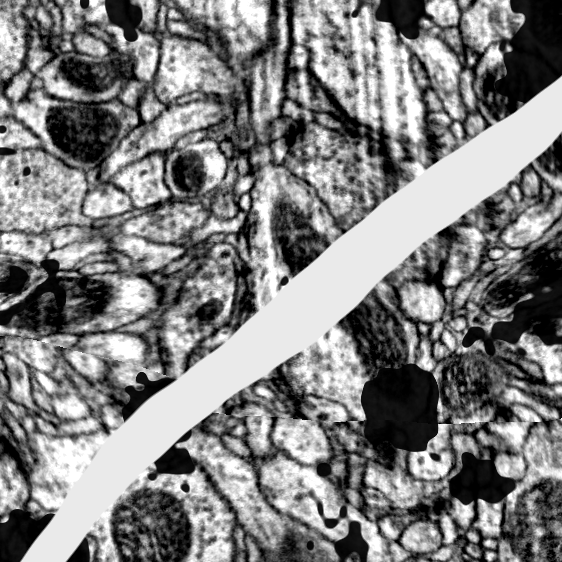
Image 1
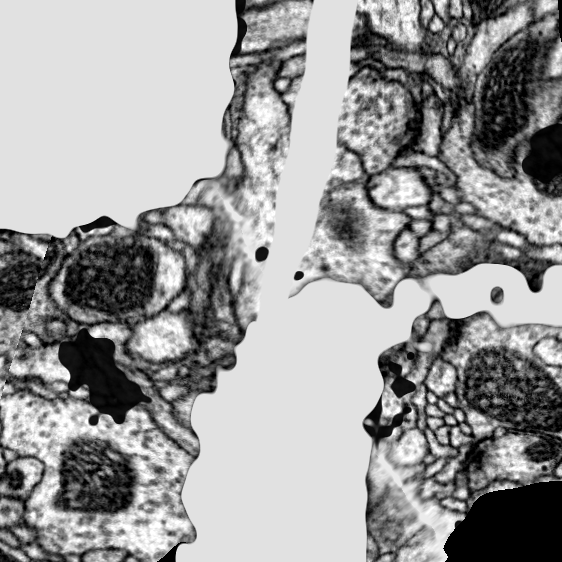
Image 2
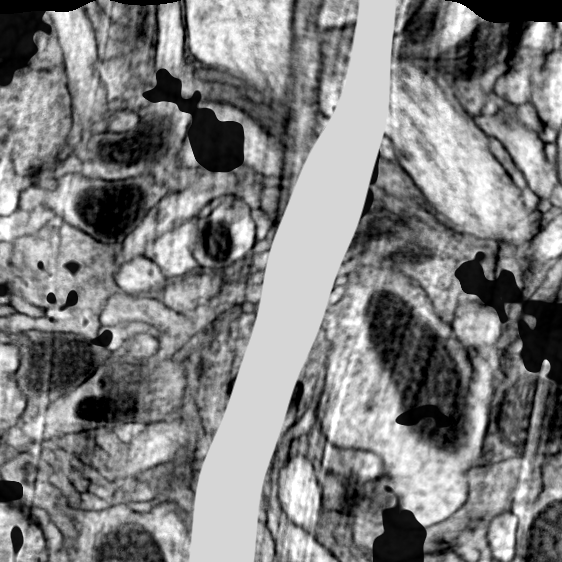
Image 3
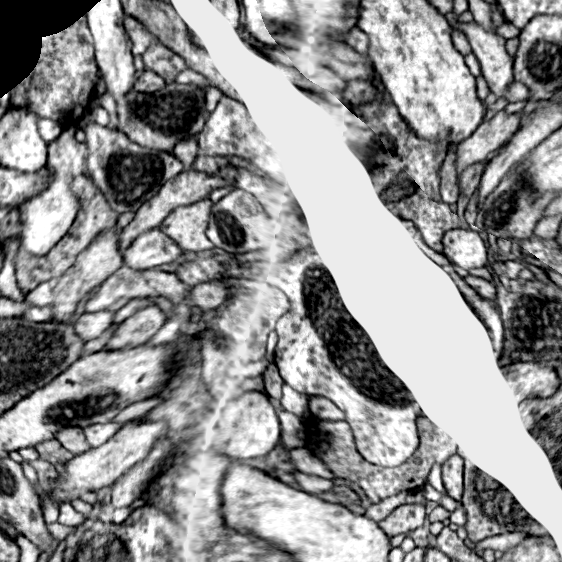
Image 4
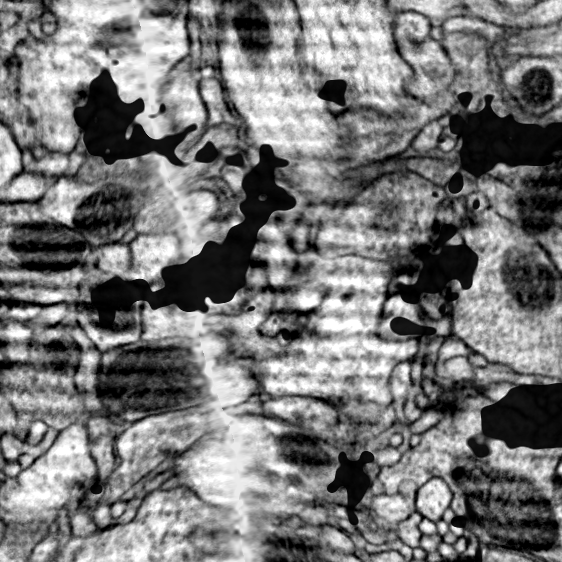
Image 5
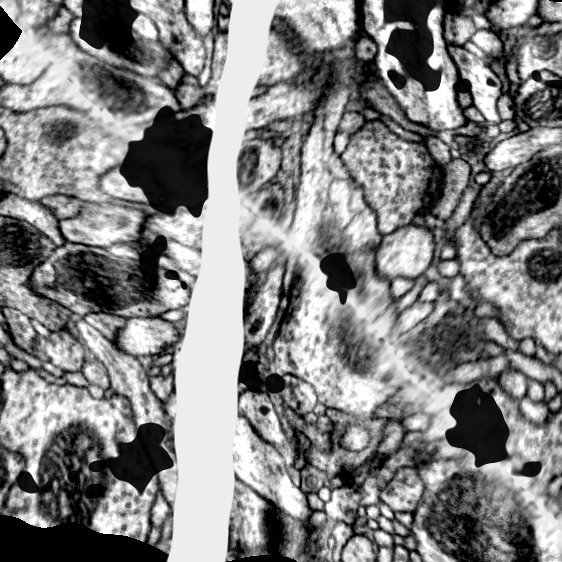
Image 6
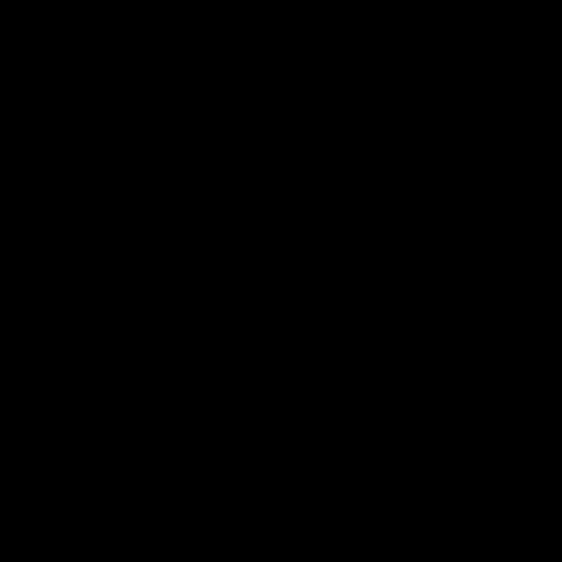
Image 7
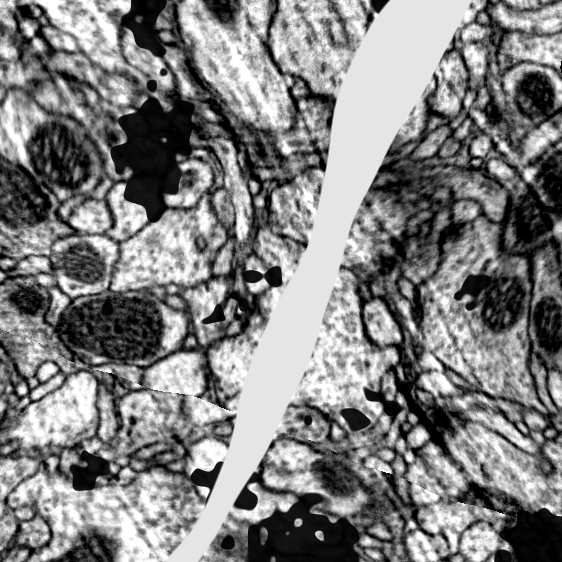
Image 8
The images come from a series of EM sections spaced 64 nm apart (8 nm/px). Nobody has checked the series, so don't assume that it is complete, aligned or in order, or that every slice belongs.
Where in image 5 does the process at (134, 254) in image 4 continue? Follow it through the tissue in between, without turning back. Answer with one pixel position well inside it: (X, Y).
(116, 259)

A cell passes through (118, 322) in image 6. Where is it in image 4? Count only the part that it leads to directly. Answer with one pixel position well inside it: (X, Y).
(96, 435)

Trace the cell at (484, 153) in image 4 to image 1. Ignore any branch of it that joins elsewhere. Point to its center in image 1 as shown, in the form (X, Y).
(535, 223)

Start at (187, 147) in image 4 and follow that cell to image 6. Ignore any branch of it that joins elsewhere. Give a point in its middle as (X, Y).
(172, 74)

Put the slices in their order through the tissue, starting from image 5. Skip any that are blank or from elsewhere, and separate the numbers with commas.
5, 8, 2, 6, 1, 3, 4

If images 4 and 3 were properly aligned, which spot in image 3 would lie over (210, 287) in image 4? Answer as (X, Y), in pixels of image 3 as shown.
(193, 313)

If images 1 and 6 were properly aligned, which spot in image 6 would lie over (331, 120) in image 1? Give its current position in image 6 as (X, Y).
(388, 120)

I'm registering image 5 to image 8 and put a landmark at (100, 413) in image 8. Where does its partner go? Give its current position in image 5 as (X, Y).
(97, 459)

